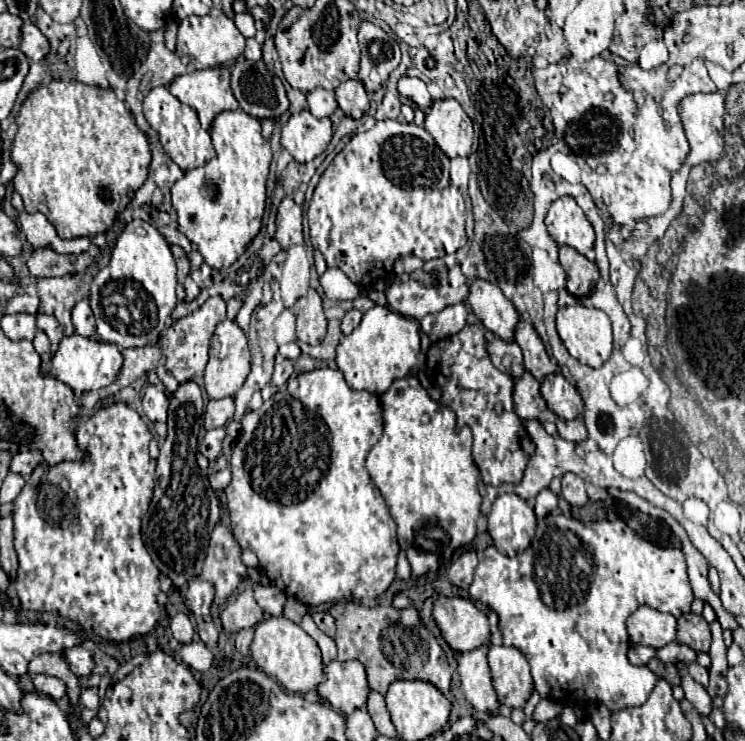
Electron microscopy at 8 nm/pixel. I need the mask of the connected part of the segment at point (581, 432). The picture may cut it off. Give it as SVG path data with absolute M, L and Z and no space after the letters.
M558 418L556 426L558 426L558 434L564 440L570 440L570 442L578 444L578 442L584 442L588 438L588 432L586 432L586 426L584 426L582 418L576 418L576 420L570 420L570 422Z

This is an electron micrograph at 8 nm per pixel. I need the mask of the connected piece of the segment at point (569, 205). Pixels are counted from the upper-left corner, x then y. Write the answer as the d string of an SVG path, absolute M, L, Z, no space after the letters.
M562 196L552 202L546 214L546 228L554 242L572 246L580 254L586 254L594 244L592 224L570 196Z

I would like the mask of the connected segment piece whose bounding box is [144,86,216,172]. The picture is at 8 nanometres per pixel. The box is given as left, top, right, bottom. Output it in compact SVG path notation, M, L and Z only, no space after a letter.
M158 86L152 88L148 92L148 96L144 98L144 116L148 120L148 124L160 134L160 144L164 148L164 152L184 170L192 170L198 166L204 166L210 158L214 158L214 146L210 140L210 134L200 126L200 120L196 116L196 112L182 104L176 96L170 94L170 90L166 86Z

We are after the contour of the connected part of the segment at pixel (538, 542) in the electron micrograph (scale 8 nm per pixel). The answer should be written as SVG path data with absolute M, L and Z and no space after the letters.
M560 512L548 514L538 522L536 536L520 560L512 560L494 546L488 546L470 584L470 596L496 612L498 630L491 635L491 644L514 646L528 658L534 688L542 698L552 698L560 704L568 702L568 698L602 702L610 712L642 706L658 680L646 666L630 664L626 618L642 604L680 618L680 614L690 612L694 600L682 550L650 544L624 520L584 524Z

